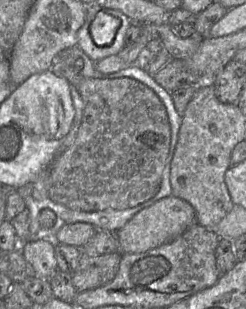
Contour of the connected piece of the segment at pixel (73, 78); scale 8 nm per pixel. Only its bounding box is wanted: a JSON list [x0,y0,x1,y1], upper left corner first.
[47,58,171,212]

